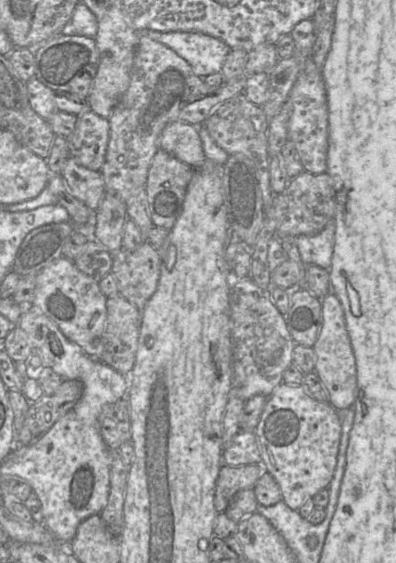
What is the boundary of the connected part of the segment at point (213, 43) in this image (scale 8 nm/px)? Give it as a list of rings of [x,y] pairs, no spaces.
[[[140,31],[176,52],[200,78],[221,72],[231,48],[222,40],[199,32]]]

